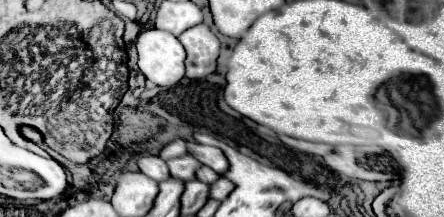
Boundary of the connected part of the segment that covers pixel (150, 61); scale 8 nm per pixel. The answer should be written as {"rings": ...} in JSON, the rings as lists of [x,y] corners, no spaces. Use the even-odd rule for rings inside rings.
{"rings":[[[144,28],[136,38],[138,66],[158,86],[176,86],[186,74],[186,50],[182,42],[164,30]]]}

